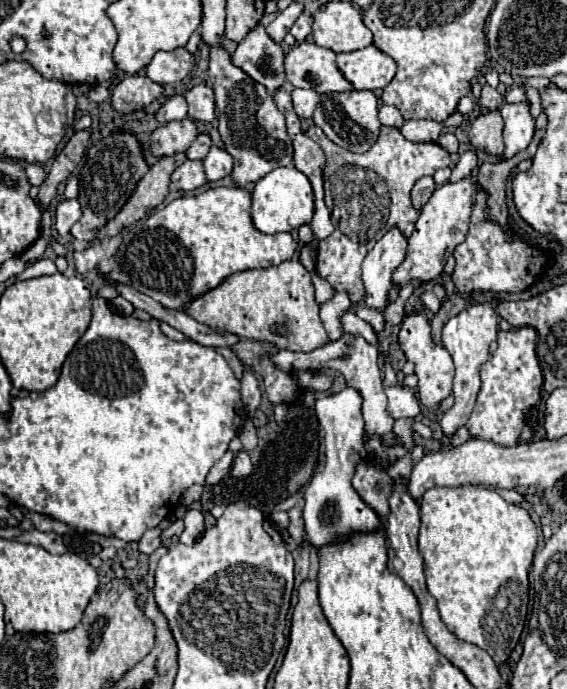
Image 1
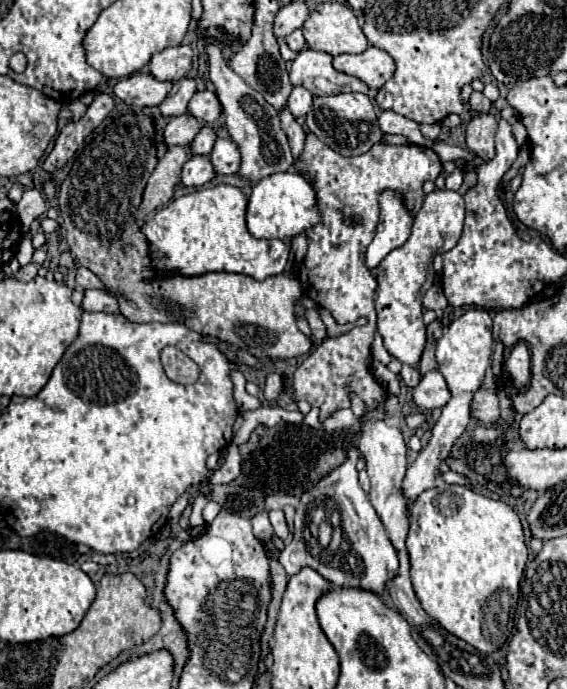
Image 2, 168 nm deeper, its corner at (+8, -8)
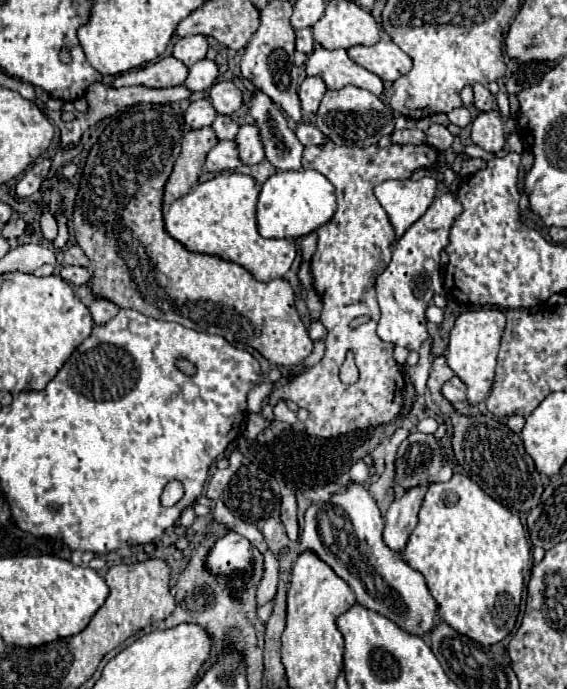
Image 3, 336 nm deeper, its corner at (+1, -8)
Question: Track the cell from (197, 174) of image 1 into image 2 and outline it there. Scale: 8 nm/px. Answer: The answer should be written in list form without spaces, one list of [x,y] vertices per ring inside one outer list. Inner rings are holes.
[[[192,156],[184,166],[182,166],[182,174],[180,174],[180,182],[178,186],[186,186],[186,188],[200,188],[206,182],[210,182],[214,178],[214,168],[210,164],[208,156]]]

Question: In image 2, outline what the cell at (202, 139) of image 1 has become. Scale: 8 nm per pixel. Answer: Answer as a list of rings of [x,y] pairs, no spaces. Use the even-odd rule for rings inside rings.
[[[204,126],[204,128],[196,134],[196,138],[192,140],[192,144],[190,144],[192,154],[196,154],[196,156],[208,156],[210,150],[212,150],[212,146],[214,146],[214,140],[216,140],[214,130],[208,128],[208,126]]]

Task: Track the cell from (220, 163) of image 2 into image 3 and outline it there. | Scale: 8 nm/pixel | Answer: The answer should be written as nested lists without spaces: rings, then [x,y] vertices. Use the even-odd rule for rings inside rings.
[[[245,124],[241,126],[237,134],[237,146],[239,146],[239,156],[243,164],[259,164],[265,160],[265,150],[261,142],[261,132],[255,124]]]

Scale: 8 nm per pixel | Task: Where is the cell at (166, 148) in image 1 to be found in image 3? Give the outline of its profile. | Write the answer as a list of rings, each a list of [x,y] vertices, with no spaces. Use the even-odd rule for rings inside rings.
[[[195,98],[185,112],[185,122],[191,128],[203,128],[203,126],[211,126],[215,116],[217,112],[209,98]]]

